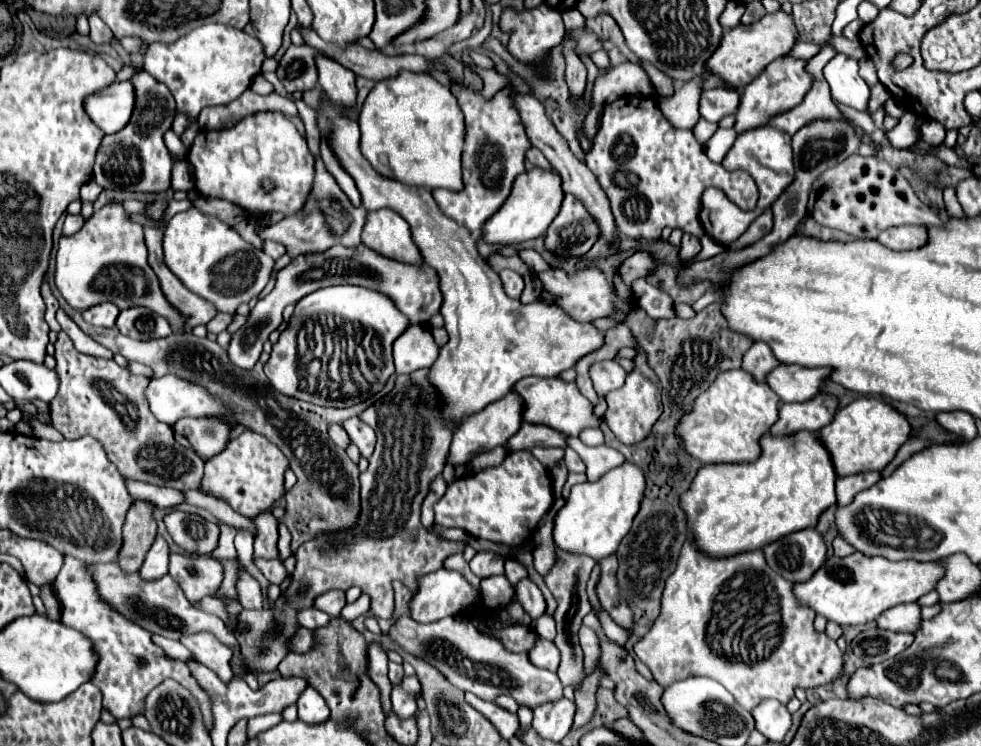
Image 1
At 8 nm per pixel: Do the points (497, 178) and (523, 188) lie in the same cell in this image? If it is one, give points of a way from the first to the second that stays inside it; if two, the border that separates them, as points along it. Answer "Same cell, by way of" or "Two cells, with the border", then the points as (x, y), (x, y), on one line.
Two cells, with the border (480, 237), (484, 224), (500, 210), (508, 199), (514, 180), (525, 171)

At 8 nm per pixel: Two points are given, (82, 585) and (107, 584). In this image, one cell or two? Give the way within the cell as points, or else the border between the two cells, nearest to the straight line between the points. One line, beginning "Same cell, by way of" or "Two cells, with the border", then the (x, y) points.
Two cells, with the border (89, 565), (87, 571), (95, 581), (96, 592), (104, 602), (108, 603), (108, 606), (111, 606), (116, 611)

